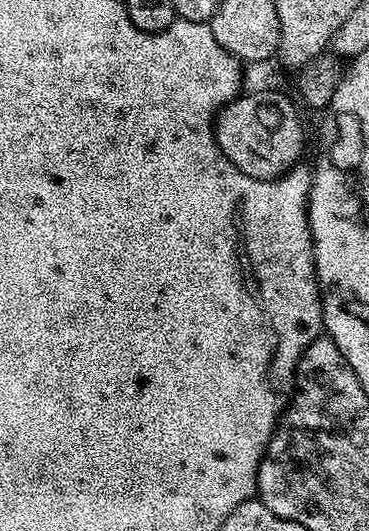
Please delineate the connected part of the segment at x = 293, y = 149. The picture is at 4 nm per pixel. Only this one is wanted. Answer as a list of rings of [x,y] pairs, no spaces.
[[[258,90],[247,98],[235,98],[218,111],[214,123],[214,140],[222,154],[228,156],[228,160],[232,160],[232,164],[236,164],[244,176],[273,180],[289,175],[289,170],[301,160],[306,134],[298,119],[299,107],[295,99],[291,98],[285,98],[278,90]]]

